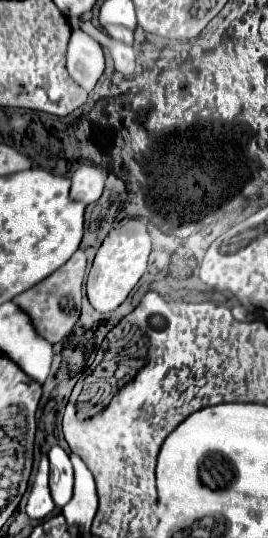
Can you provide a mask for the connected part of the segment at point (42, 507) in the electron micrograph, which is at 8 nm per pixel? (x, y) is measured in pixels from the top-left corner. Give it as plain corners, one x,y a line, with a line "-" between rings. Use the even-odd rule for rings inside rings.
43,455
41,463
39,463
37,477
35,477
35,483
33,483
33,489
31,489
31,495
29,495
29,501
27,501
27,515
31,519
41,521
55,509
55,503
53,503
53,499
49,495
47,479
49,479
49,461

